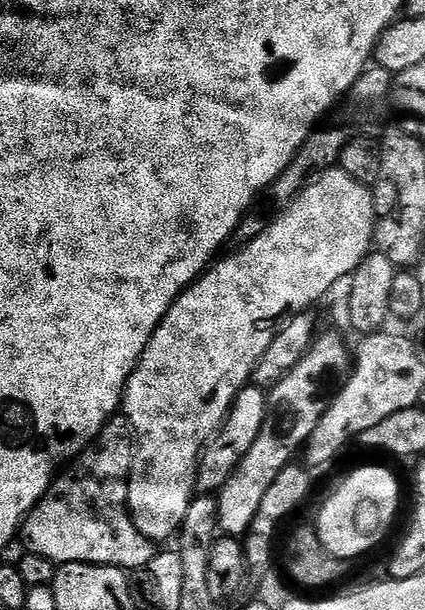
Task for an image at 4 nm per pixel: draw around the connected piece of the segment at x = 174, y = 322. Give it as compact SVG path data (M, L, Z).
M330 168L319 173L305 188L294 198L291 206L285 207L275 217L274 221L256 236L256 240L245 243L239 254L231 258L223 257L217 264L211 265L201 278L195 280L182 295L168 308L164 320L156 328L148 348L144 348L144 356L140 356L138 366L132 372L132 376L126 385L126 391L122 393L121 409L126 410L124 415L134 439L134 467L130 469L130 483L128 484L128 504L130 515L136 524L138 531L155 544L161 544L165 538L173 539L182 529L184 512L188 512L188 504L196 496L196 479L198 477L198 463L202 451L206 449L211 438L222 429L227 414L234 406L236 396L251 381L256 364L264 352L268 352L268 344L276 340L276 336L284 329L287 322L290 322L298 314L307 313L314 305L337 284L338 281L349 279L354 269L363 262L366 255L371 253L374 246L374 195L371 187L357 182L352 176L348 176L340 168Z

